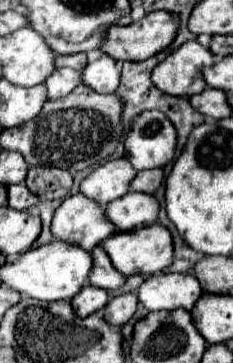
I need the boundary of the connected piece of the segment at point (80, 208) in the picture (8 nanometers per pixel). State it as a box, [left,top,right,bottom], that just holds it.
[51,193,117,251]

